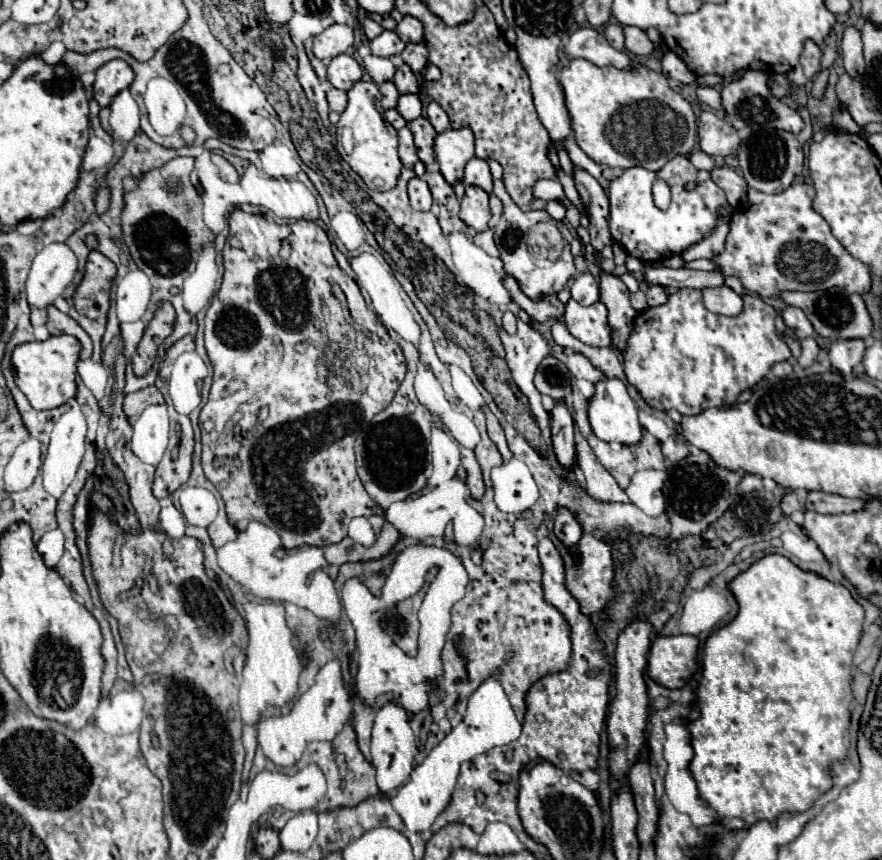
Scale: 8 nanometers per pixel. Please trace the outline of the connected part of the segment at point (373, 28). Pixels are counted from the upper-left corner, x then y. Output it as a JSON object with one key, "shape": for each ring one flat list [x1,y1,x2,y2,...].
{"shape":[[365,16,365,18,363,18,363,32,365,32,367,40,373,40,373,38,379,36,383,30,385,30,385,28,383,28,379,22,375,22,371,16]]}

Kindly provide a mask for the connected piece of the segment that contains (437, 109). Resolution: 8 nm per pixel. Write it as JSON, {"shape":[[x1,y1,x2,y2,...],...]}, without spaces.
{"shape":[[431,102,431,104,427,106,427,118,429,118,429,122,433,124,435,132,439,132,439,134,451,128,451,126,449,126,449,118,447,118,447,114,445,114,445,110,443,110,437,102]]}

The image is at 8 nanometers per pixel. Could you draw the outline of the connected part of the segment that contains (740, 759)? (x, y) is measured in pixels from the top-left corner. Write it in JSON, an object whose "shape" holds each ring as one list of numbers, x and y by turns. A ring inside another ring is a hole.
{"shape":[[771,554,755,562,747,572,739,574,731,582,731,590,739,602,739,614,733,622,713,632,703,648,703,680,697,688,699,710,701,716,695,722,689,722,687,728,693,736,695,758,691,762,691,772,695,776,699,794,709,802,709,806,719,814,721,822,729,822,731,818,743,818,747,826,753,826,757,820,775,820,781,812,803,812,807,810,819,796,823,796,831,788,829,766,835,760,847,758,847,748,843,742,843,732,849,728,849,706,853,700,851,694,851,660,857,650,863,626,863,608,853,600,851,592,833,584,813,572,803,572,793,562,789,562,781,554]]}

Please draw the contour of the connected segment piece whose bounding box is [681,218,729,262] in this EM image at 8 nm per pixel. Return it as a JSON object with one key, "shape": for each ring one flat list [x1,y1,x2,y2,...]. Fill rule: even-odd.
{"shape":[[723,218,723,220,719,222,719,226,715,228,713,234,709,234,707,238,703,238,703,240,697,242,697,244,693,244,689,250,685,250,685,252,681,254,683,260,687,260,687,262,697,260,697,258,713,260,715,256,719,256,719,252,723,252,727,232,729,232,729,222]]}

